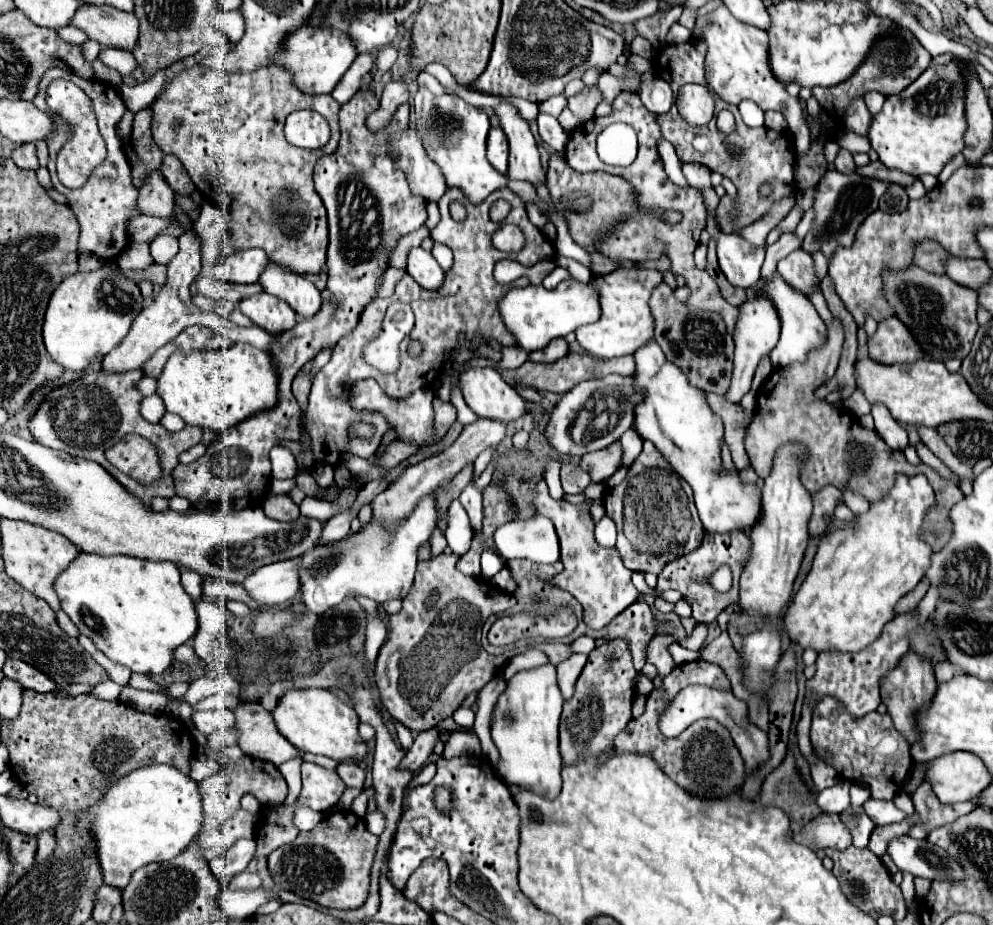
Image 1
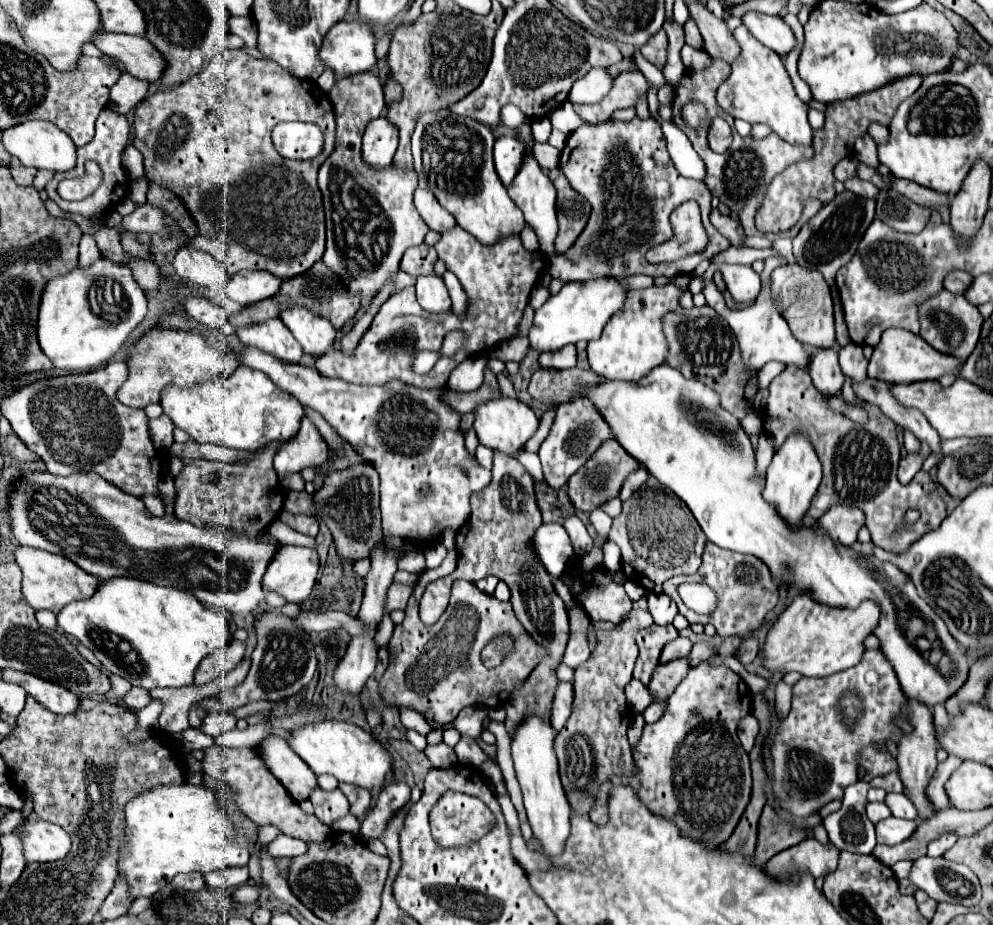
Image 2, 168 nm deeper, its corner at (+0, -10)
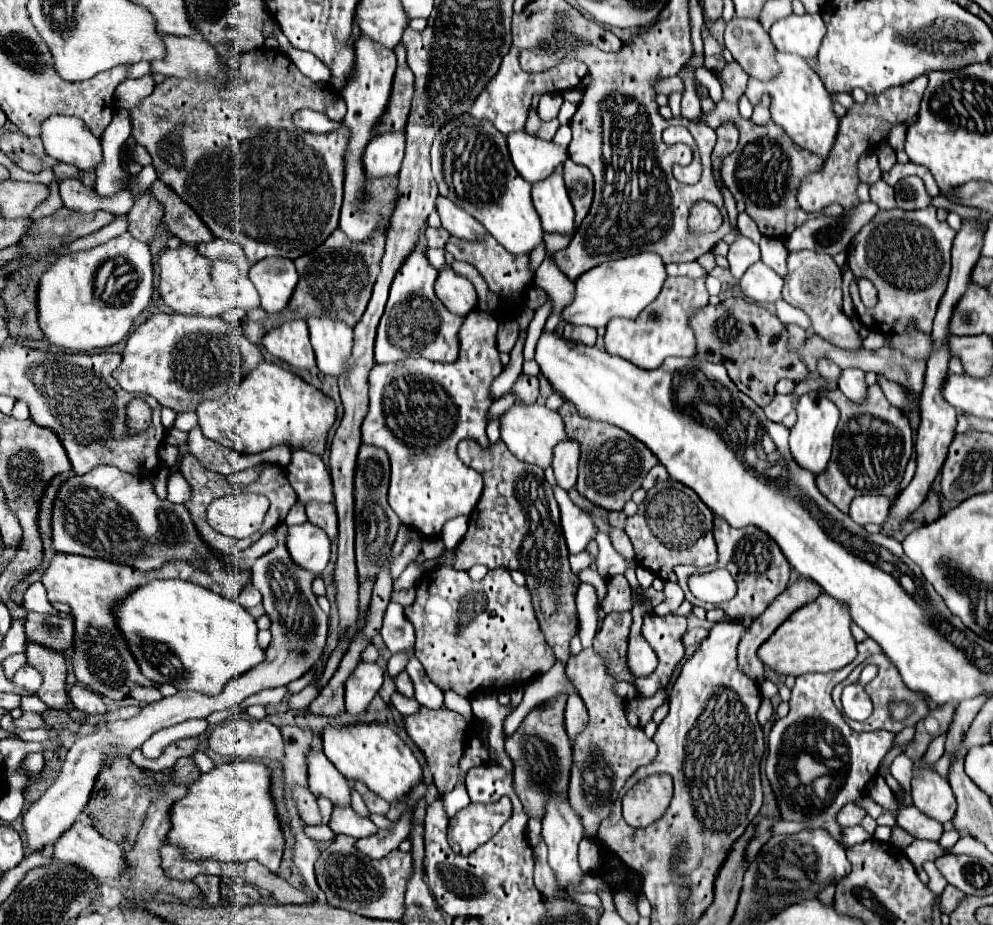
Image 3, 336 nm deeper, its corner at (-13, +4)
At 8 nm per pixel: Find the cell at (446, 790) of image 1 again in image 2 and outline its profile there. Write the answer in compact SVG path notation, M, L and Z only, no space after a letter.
M446 792L430 812L432 836L442 846L468 844L492 828L492 812L478 798Z

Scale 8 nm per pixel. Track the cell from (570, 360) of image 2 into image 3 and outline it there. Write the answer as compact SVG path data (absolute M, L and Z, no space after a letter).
M567 324L567 326L565 326L563 336L565 336L567 340L583 342L583 344L587 344L587 346L593 346L595 340L597 340L595 328L589 328L589 326L573 326L573 324Z

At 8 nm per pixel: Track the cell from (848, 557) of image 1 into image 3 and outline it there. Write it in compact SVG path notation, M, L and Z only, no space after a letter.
M829 594L795 610L757 650L759 660L781 676L803 676L809 672L831 672L847 666L857 656L857 642L849 630L851 616L841 602Z

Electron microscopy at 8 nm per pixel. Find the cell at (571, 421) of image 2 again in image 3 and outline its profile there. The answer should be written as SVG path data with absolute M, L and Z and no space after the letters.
M567 440L555 446L555 458L553 458L555 482L567 492L577 482L577 460L579 460L579 444L575 440Z

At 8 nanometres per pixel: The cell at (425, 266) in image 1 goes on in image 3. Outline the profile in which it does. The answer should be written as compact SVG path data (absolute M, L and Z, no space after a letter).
M453 270L439 272L435 294L445 304L445 308L457 316L467 316L471 310L477 308L477 292L473 284Z

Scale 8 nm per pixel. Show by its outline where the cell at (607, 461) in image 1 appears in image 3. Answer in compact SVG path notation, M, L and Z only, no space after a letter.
M565 402L559 408L559 414L565 422L567 436L577 440L581 446L579 480L575 486L577 492L605 510L621 512L623 506L631 500L631 494L637 488L641 488L641 482L647 476L647 472L655 464L659 464L659 460L651 454L651 450L643 442L639 442L625 430L603 422L585 422L585 418L581 418L575 406L571 406L569 402Z

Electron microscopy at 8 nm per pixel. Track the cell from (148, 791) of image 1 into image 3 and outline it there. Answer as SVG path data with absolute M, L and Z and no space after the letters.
M235 760L229 764L215 766L211 772L201 774L189 786L189 794L173 806L173 830L167 836L185 850L187 858L213 858L219 862L249 862L257 860L267 870L277 872L285 850L285 838L281 830L281 820L277 816L275 800L271 794L271 770L257 760Z

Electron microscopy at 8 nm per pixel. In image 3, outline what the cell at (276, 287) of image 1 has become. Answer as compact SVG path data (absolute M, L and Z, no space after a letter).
M309 318L311 346L317 356L317 368L325 376L339 378L345 372L353 348L353 330L343 322L327 318Z

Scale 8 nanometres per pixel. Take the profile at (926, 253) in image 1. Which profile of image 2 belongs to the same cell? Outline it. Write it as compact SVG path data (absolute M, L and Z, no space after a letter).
M952 270L944 276L944 288L950 290L952 294L962 294L970 282L972 282L972 276L962 270Z

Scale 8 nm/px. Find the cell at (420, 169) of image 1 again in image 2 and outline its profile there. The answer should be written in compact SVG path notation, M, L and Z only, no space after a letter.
M426 188L414 190L414 206L424 218L424 222L430 226L430 230L442 234L446 232L446 228L452 228L456 224L454 216L448 210L444 210L444 206L438 204L436 196L432 196L432 192L428 192Z

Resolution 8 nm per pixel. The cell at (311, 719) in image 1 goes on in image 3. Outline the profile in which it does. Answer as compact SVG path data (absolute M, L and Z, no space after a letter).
M383 724L327 726L323 732L323 752L345 778L363 782L371 792L387 802L403 800L413 786L423 782L421 766L411 748Z

